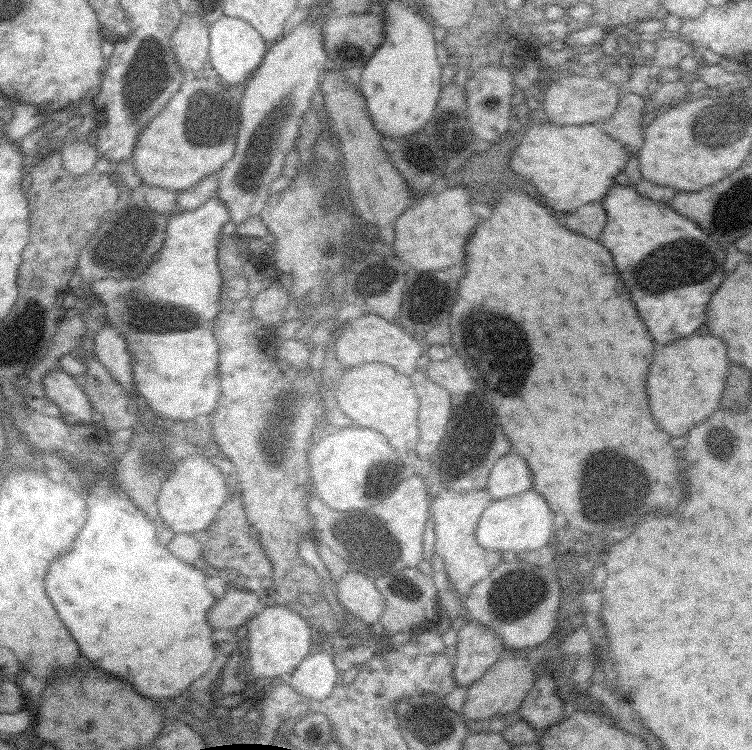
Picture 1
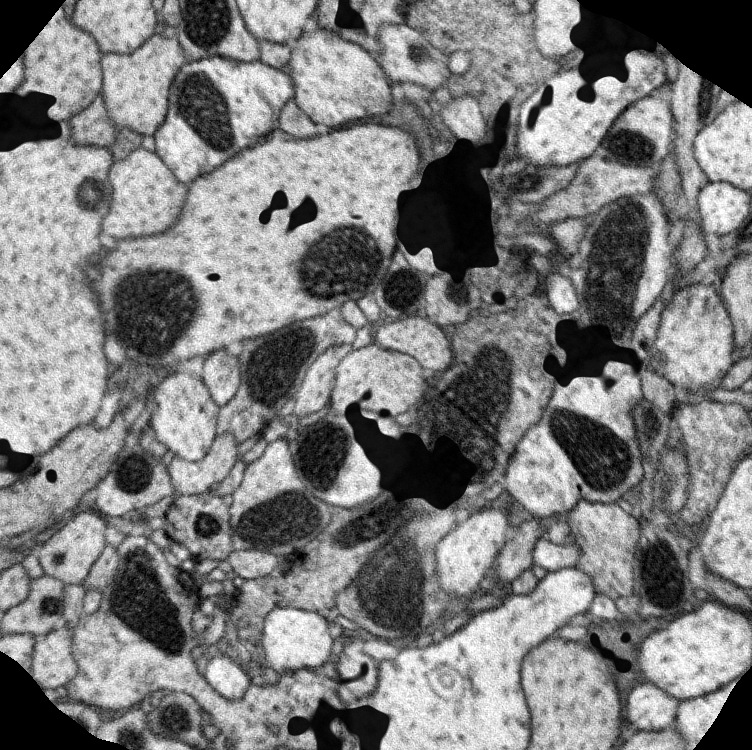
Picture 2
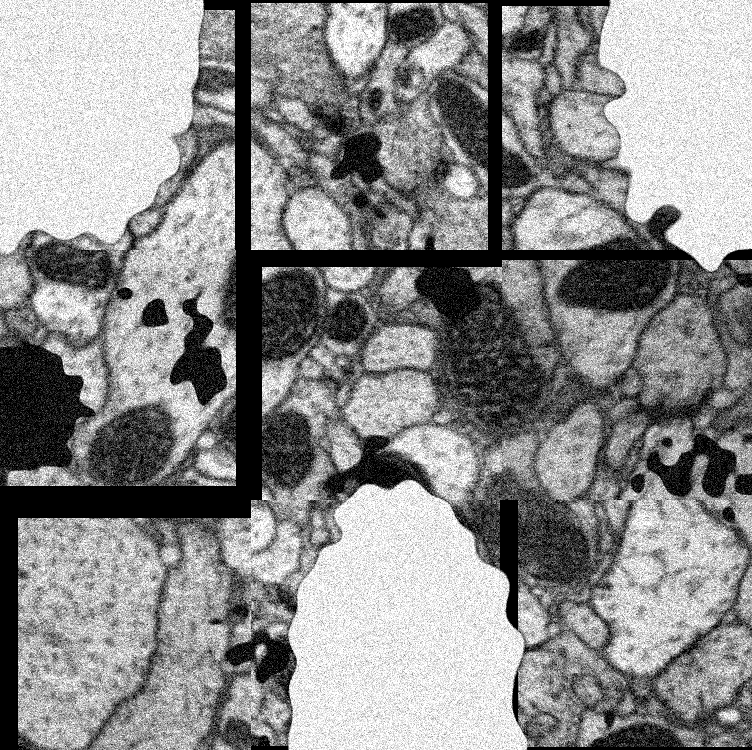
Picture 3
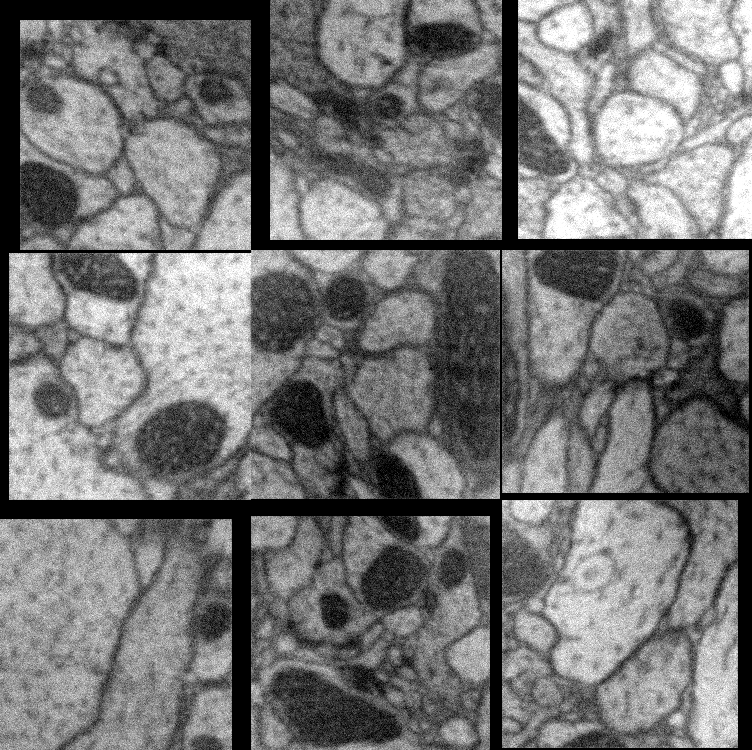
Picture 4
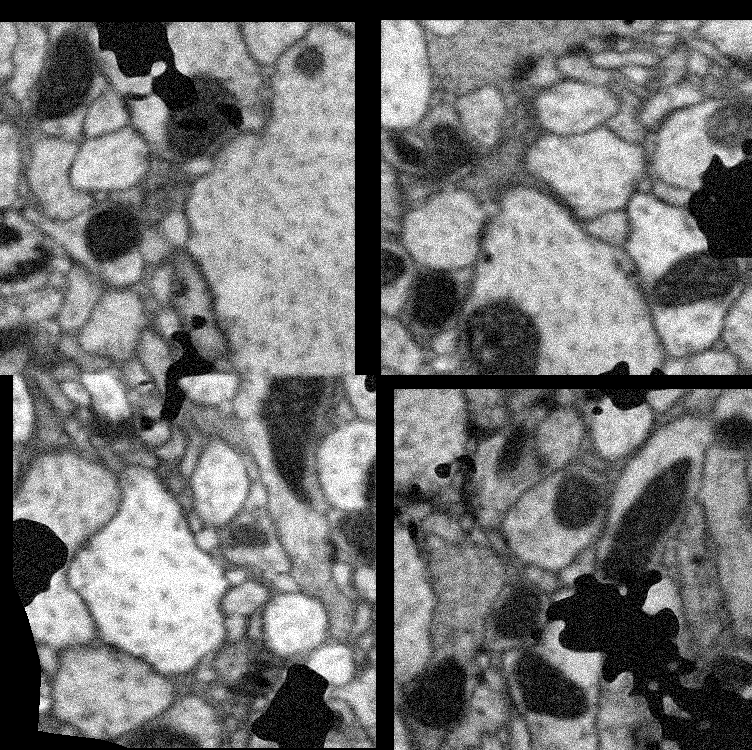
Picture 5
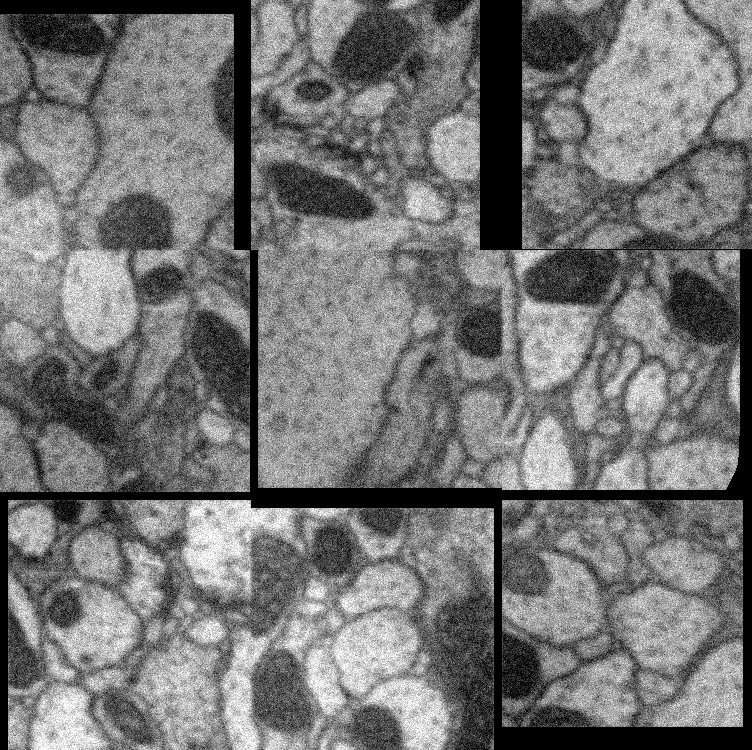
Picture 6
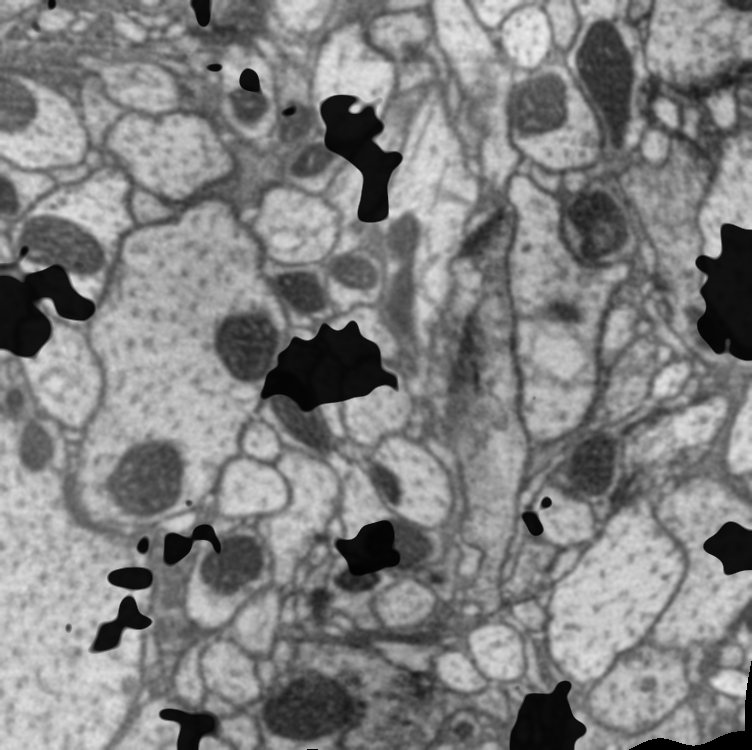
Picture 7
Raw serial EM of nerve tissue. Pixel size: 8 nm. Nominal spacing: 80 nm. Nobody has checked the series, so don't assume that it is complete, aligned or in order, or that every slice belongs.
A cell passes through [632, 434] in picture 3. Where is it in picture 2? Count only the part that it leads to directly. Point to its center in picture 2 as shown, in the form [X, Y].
[550, 556]

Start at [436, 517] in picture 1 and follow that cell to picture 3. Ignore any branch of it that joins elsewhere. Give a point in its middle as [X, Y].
[271, 568]

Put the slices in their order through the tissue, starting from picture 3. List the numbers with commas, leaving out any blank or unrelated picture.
3, 4, 2, 6, 5, 1, 7

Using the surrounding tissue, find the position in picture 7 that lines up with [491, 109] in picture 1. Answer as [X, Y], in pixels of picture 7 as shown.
[252, 106]

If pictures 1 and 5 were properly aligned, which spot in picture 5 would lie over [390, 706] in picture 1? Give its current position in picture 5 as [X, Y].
[1, 353]

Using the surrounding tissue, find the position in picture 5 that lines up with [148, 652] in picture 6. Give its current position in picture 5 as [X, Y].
[492, 547]

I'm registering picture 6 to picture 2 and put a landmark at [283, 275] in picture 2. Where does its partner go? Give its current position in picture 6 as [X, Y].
[217, 134]

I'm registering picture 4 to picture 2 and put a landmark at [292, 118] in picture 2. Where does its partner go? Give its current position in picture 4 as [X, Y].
[172, 235]

